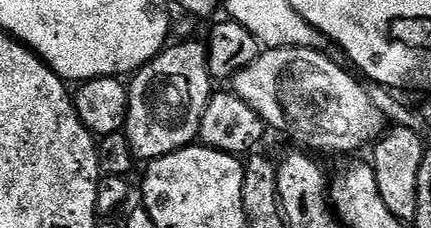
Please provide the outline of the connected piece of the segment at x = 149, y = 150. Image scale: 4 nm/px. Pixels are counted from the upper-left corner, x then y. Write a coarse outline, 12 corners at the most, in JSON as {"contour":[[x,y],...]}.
{"contour":[[206,45],[132,73],[123,131],[138,161],[198,139],[215,91]]}

